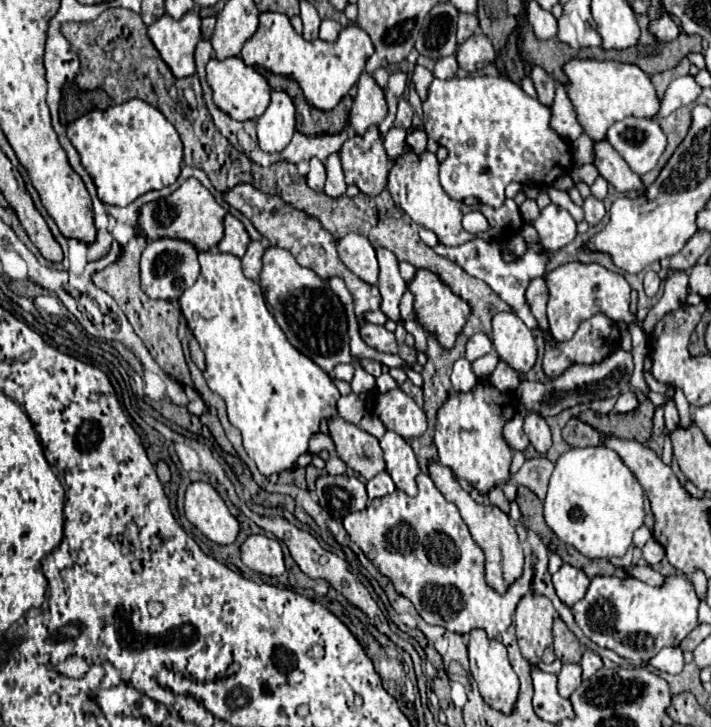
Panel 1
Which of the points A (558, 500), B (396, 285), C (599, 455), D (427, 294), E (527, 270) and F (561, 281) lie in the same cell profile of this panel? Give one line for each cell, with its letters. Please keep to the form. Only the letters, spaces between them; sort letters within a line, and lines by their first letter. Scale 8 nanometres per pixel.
A C
B
D
E
F

